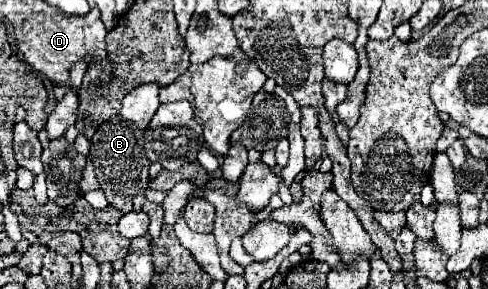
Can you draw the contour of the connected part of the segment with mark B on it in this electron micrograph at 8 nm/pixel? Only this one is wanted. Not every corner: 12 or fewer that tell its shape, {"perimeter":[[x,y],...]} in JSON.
{"perimeter":[[115,115],[91,137],[107,201],[141,211],[149,181],[143,131]]}

